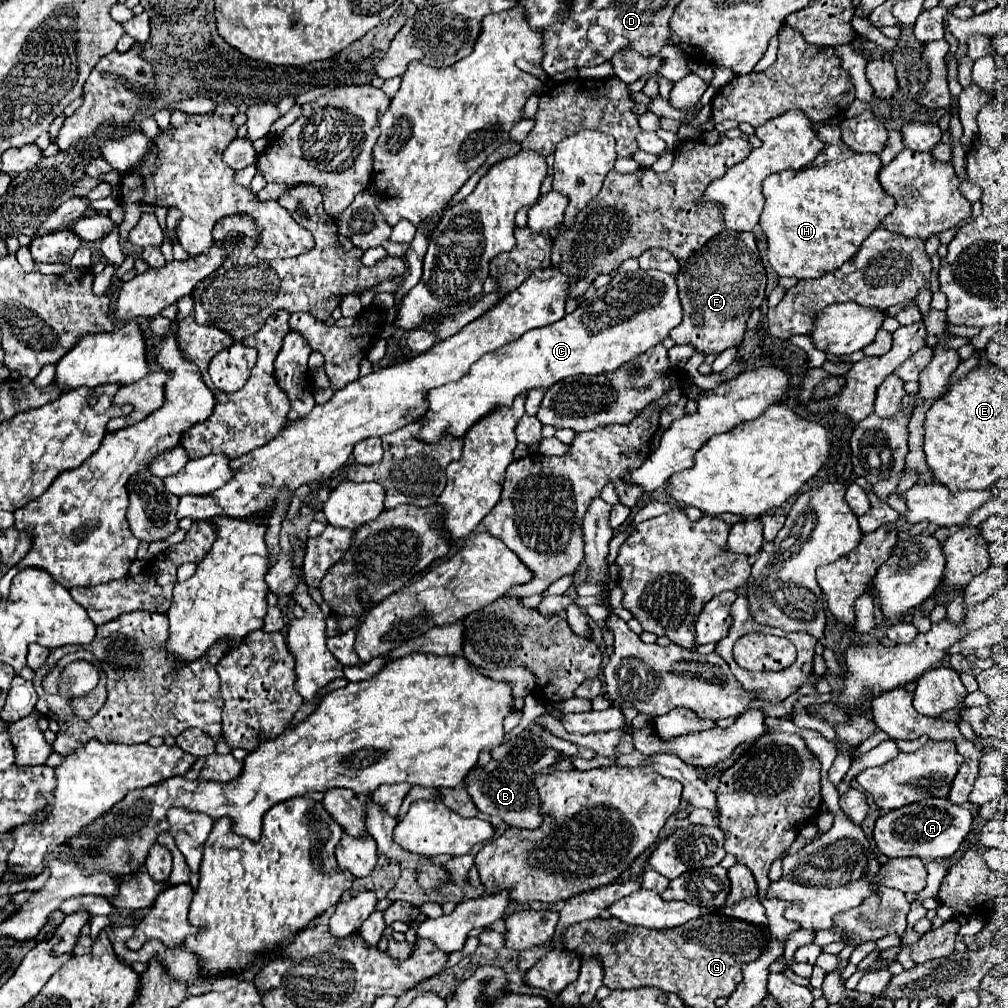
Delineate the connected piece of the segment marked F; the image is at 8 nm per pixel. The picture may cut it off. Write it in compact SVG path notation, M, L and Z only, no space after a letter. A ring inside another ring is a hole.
M723 230L717 236L713 236L699 252L689 256L681 262L681 270L675 276L677 288L679 288L679 300L683 306L683 320L677 328L669 332L669 338L675 344L691 344L695 352L701 354L715 354L719 356L723 350L733 348L743 342L745 334L745 322L751 316L753 308L759 308L765 298L765 268L755 244L755 236L751 232L729 232Z

